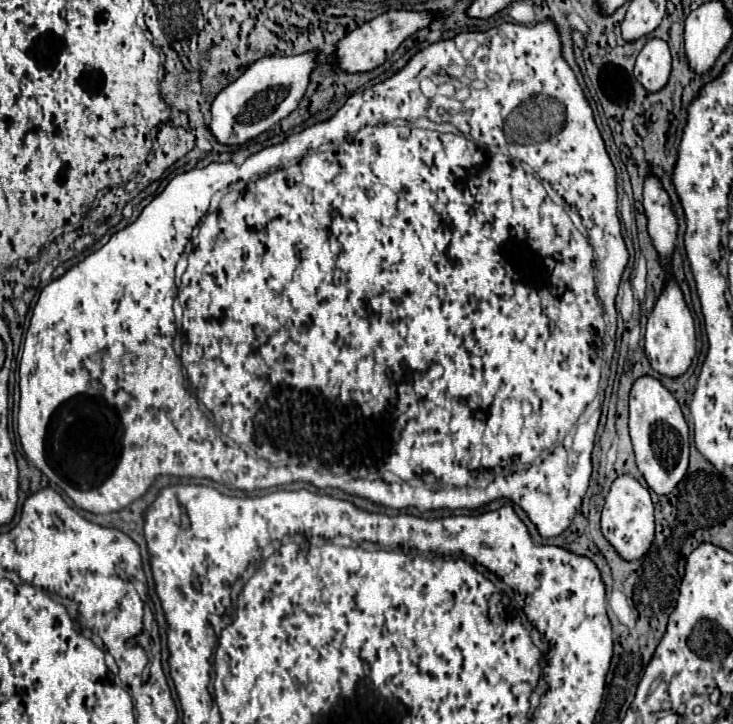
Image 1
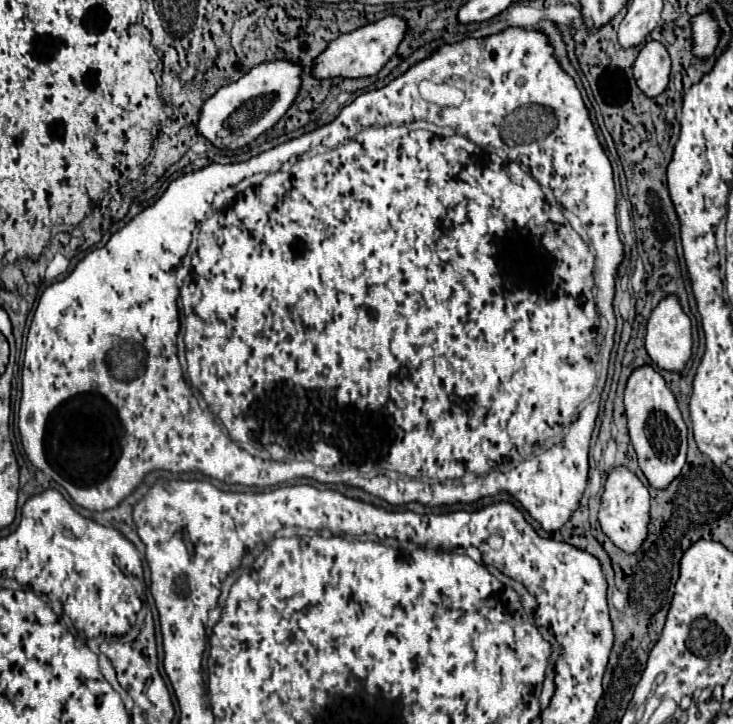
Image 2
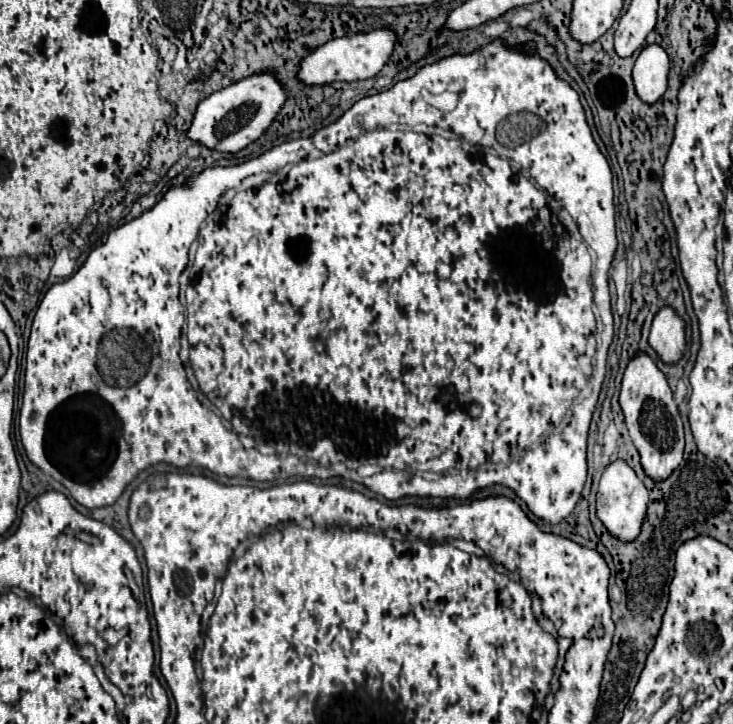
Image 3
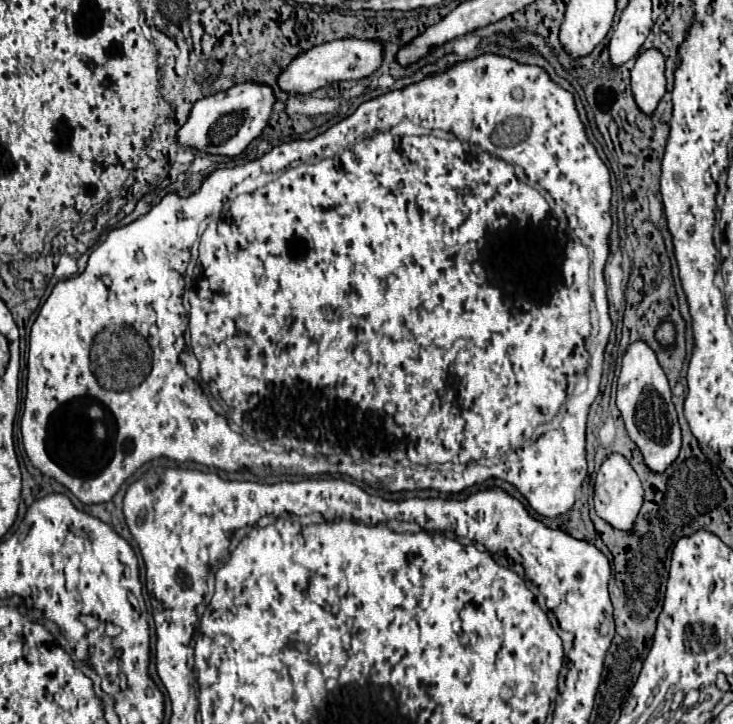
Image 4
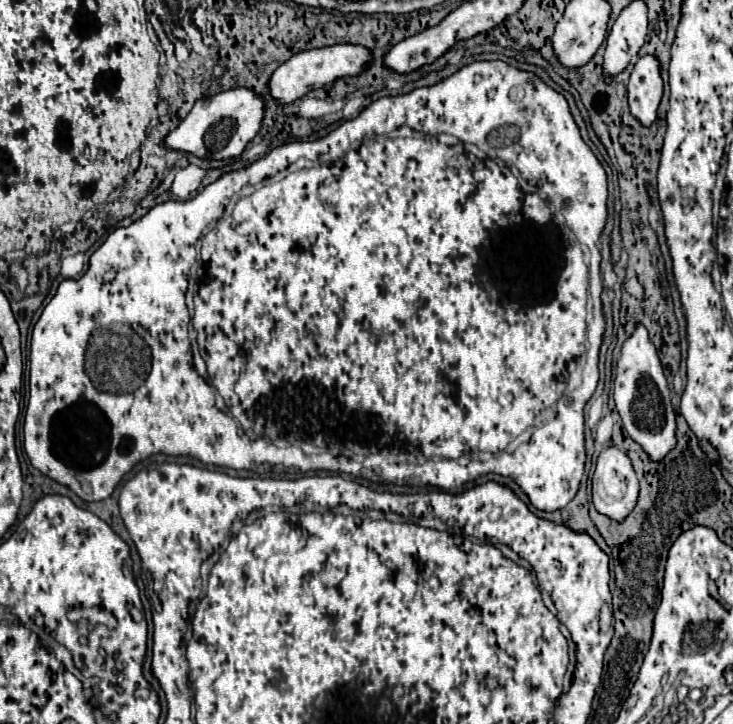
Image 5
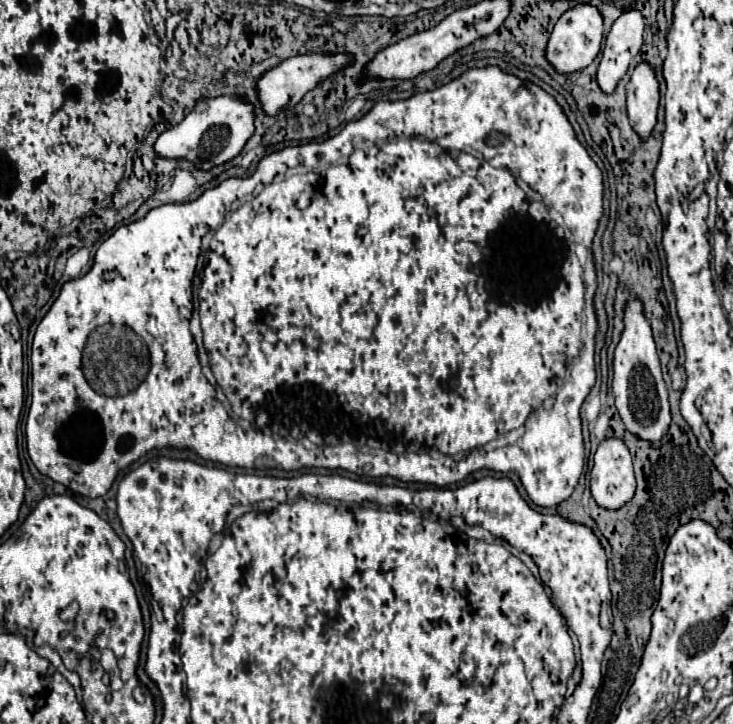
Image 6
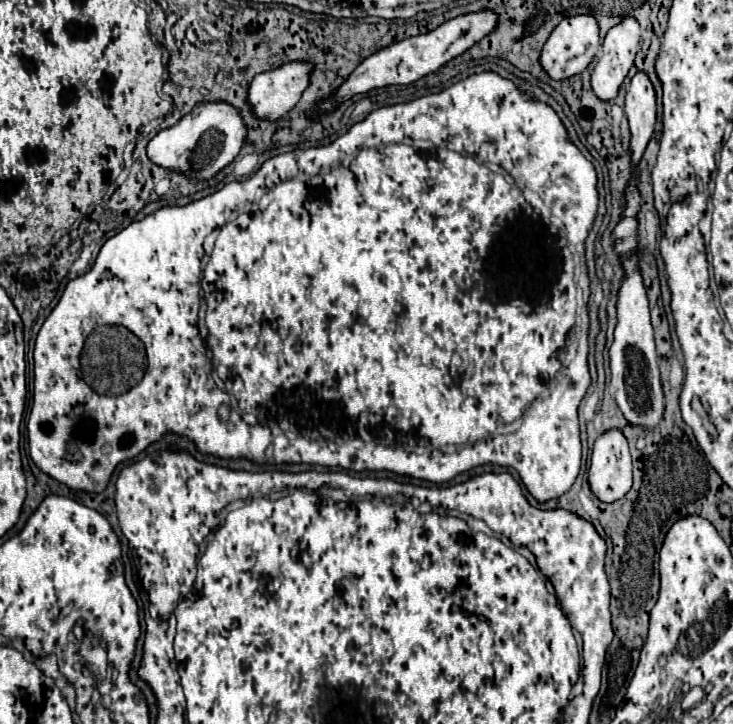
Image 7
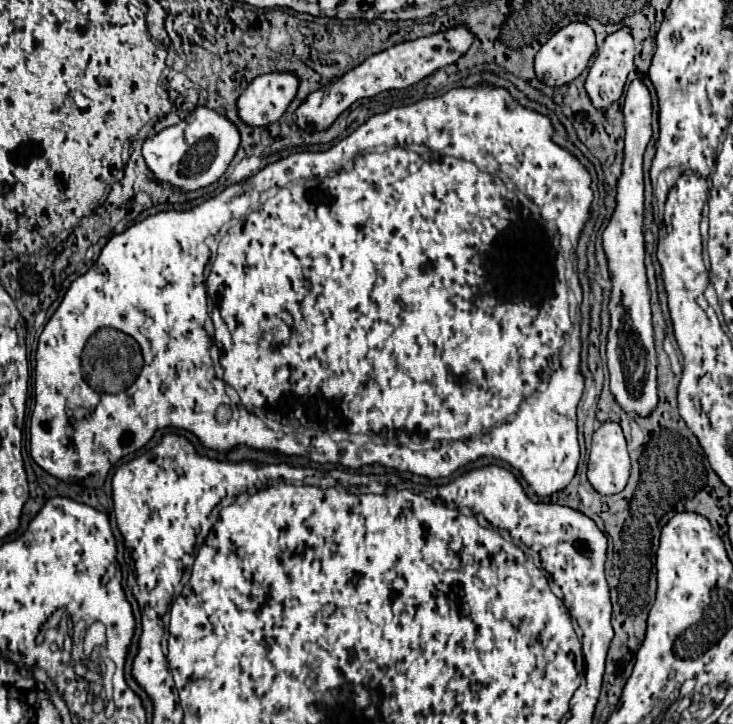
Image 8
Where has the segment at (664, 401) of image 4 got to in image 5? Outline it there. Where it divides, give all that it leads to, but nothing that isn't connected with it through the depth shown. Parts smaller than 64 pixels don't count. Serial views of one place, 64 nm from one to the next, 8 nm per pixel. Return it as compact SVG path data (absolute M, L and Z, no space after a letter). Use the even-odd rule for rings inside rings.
M636 324L630 338L622 344L614 378L614 402L630 438L638 442L652 460L662 460L672 450L672 444L676 444L676 414L670 404L670 390L658 350L650 342L644 324Z

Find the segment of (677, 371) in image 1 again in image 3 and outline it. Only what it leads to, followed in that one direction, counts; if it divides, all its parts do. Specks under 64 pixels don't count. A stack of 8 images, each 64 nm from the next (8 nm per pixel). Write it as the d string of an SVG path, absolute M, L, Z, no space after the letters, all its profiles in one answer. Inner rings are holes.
M662 308L656 314L648 342L658 352L658 356L668 364L674 364L682 358L684 322L676 316L676 312L672 308Z

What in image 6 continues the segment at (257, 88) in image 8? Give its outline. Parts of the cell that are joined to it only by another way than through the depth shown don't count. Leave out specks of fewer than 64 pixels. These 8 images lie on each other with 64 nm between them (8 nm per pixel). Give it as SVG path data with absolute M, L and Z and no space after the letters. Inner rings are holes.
M302 54L302 56L294 56L294 58L284 60L276 68L262 74L258 78L258 82L256 82L258 102L260 102L262 110L264 110L264 114L276 116L276 114L280 114L284 110L294 108L308 90L312 90L316 84L320 84L320 80L324 80L324 76L334 74L336 68L344 68L344 64L352 64L352 56L348 56L348 54L340 54L340 56Z

